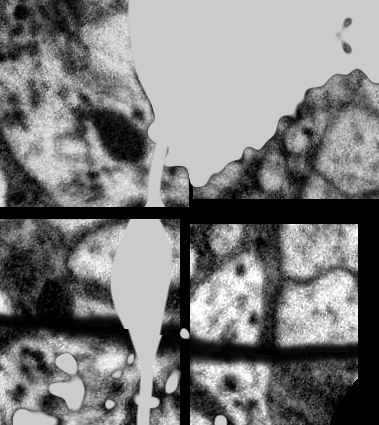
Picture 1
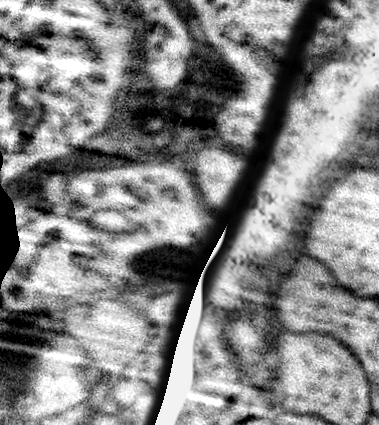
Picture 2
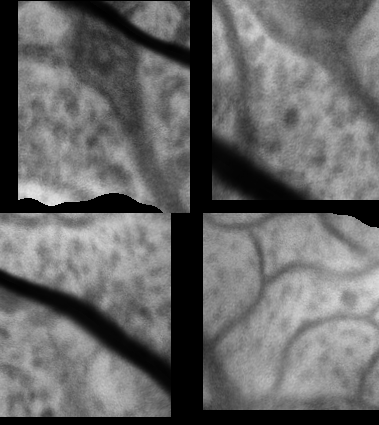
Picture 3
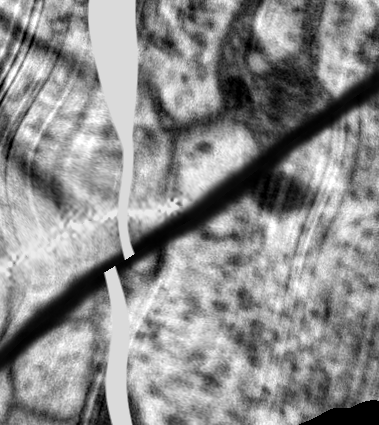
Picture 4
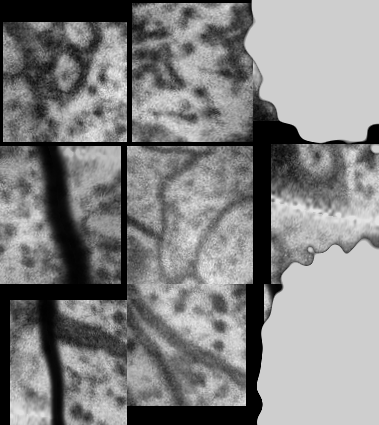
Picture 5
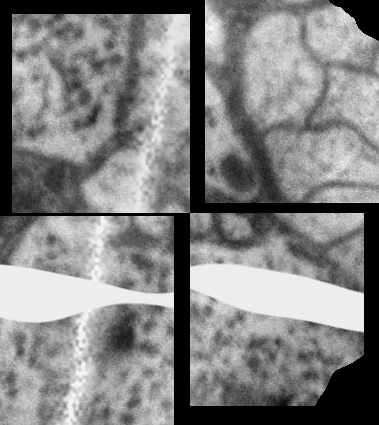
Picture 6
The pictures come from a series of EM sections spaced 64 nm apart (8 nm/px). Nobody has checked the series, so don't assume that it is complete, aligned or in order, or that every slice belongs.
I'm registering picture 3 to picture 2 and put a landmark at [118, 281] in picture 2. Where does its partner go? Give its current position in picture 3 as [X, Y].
[28, 322]

